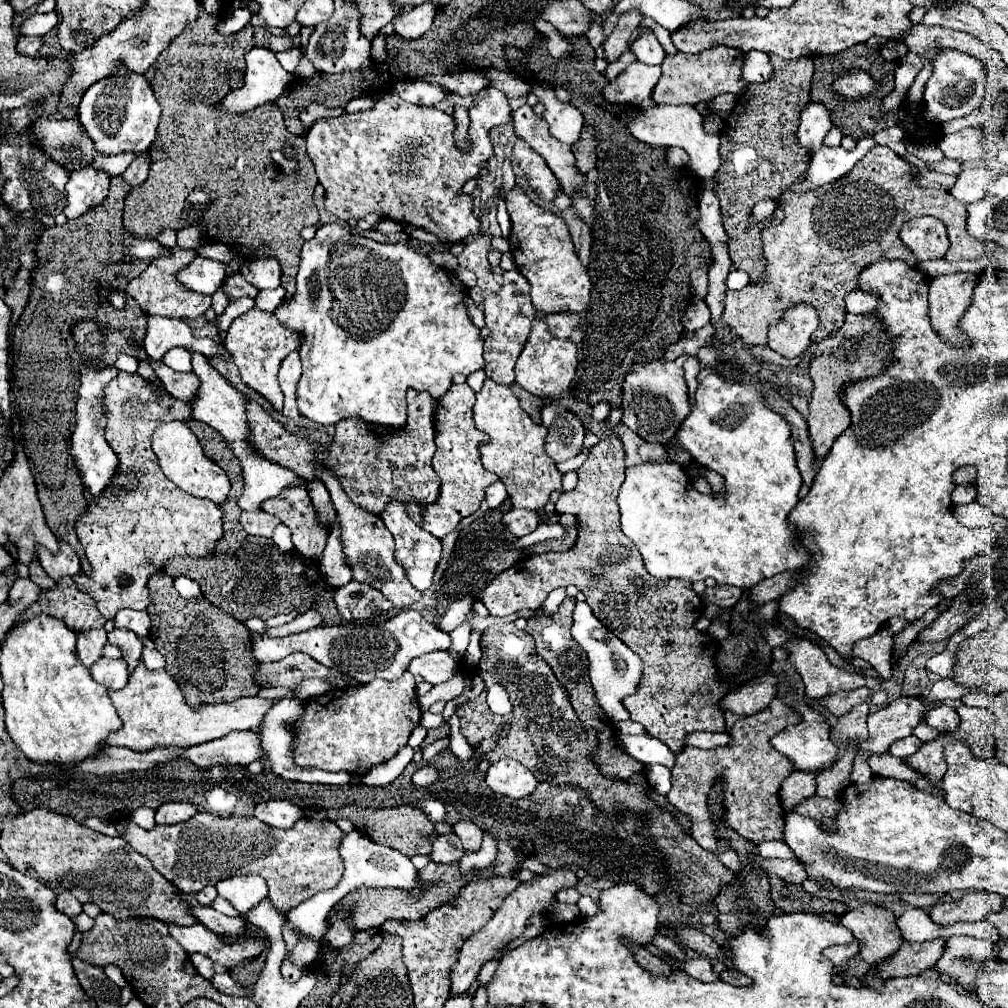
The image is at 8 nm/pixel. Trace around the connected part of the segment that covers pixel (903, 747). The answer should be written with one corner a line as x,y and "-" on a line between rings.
905,737
905,739
895,741
895,743
889,747
889,753
903,759
903,757
909,757
909,755
913,755
915,751
919,751
919,747
921,747
921,741
919,741
917,737

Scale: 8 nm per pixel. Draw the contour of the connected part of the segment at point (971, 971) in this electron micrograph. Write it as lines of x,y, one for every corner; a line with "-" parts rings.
951,937
951,939
947,939
947,949
945,949
943,957
937,961
937,965
933,969
939,975
947,977
949,983
955,983
961,991
973,995
973,987
971,985
977,985
975,977
977,977
977,973
983,969
983,965
987,961
995,961
995,963
1001,961
997,945
991,945
991,943
987,943
983,939
975,939
975,937

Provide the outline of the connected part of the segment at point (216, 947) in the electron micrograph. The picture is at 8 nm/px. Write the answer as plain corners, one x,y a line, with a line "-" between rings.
195,923
189,927
169,925
171,937
191,955
201,953
207,955
213,963
223,967
235,967
243,959
257,957
263,951
263,941
257,935
249,935
241,943
225,943
217,933
209,931
205,925

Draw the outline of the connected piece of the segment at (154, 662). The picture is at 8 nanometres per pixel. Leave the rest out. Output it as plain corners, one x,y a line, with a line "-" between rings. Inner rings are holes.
143,647
143,657
145,657
143,661
145,661
145,665
149,669
161,669
161,667
165,667
165,657
159,651
151,651
151,649

